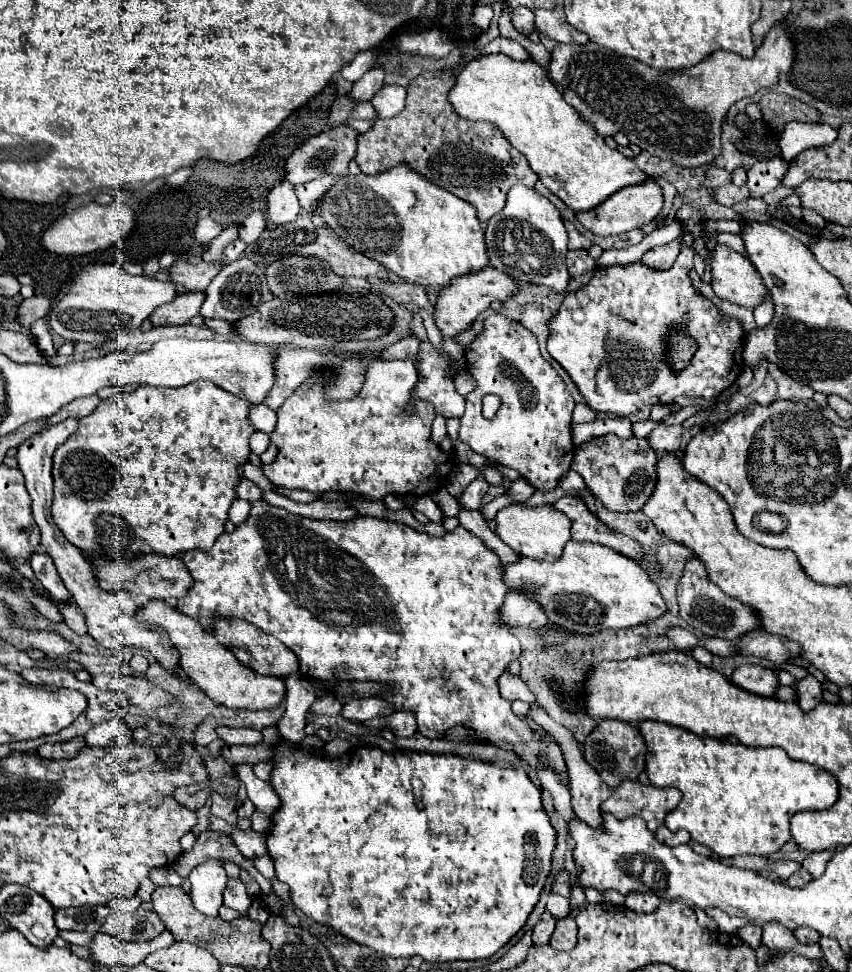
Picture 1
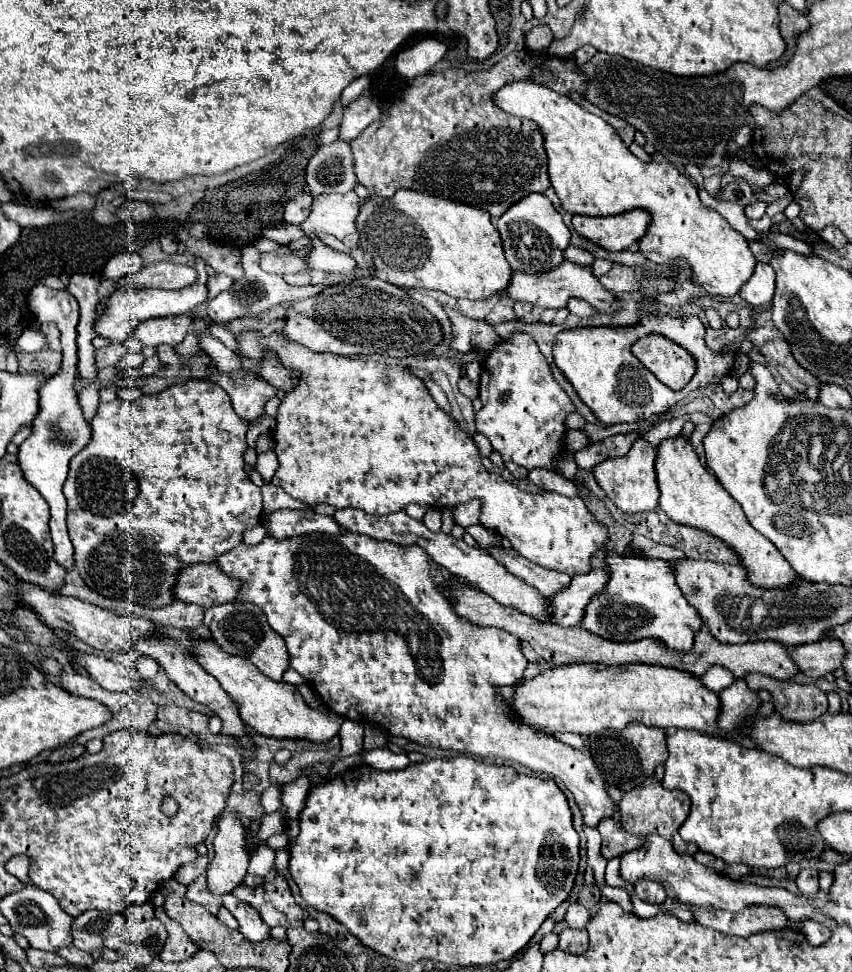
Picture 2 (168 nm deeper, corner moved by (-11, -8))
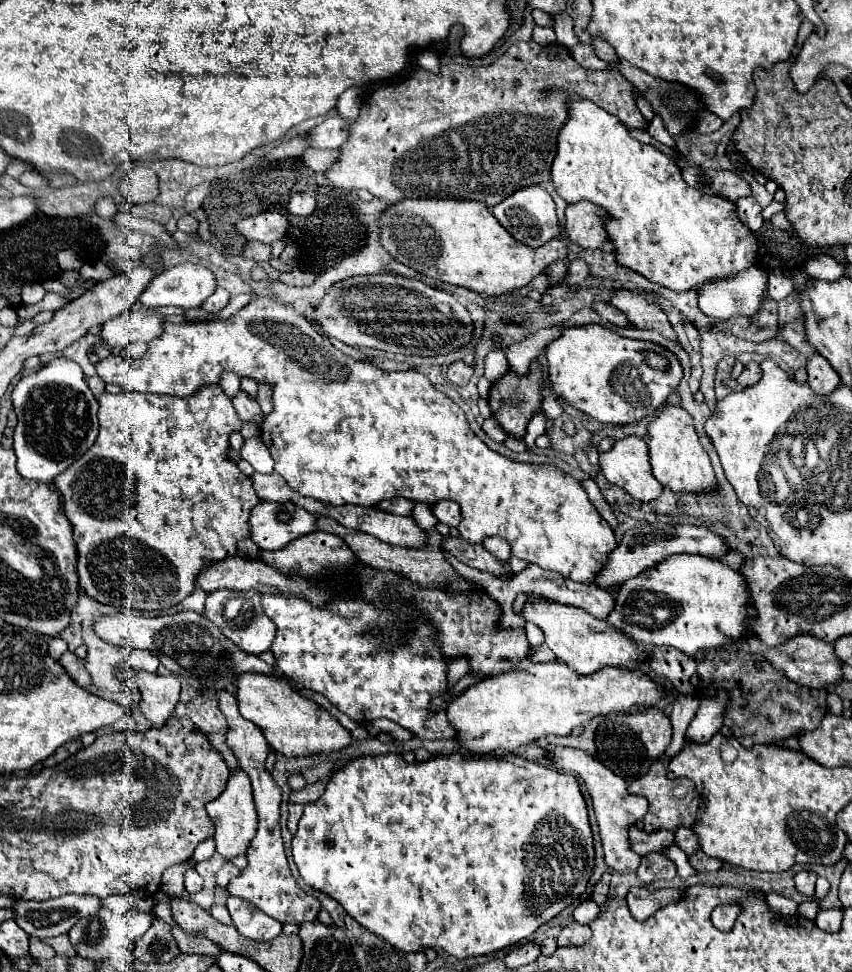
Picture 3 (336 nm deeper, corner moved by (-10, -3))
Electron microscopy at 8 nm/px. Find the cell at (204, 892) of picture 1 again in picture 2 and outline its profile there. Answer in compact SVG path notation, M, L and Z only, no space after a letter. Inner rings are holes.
M225 810L217 818L217 826L219 832L213 840L215 856L209 864L207 882L209 890L221 896L241 884L251 856L247 852L247 830L237 812Z

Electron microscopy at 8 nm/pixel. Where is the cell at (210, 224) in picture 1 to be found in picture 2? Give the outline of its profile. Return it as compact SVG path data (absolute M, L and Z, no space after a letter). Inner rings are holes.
M197 258L195 262L197 271L197 280L195 284L181 288L181 290L137 290L137 292L115 292L111 296L111 300L107 300L105 304L105 312L103 316L99 316L95 330L97 334L109 338L111 342L127 342L133 336L133 328L139 322L145 322L149 318L157 318L157 316L173 316L173 314L189 314L195 306L203 304L207 300L207 272L205 270L205 261Z

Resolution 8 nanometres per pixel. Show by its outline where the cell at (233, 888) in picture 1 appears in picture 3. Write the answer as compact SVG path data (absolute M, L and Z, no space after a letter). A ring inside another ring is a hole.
M230 895L226 901L226 907L232 915L234 927L240 931L240 935L248 939L270 941L282 933L282 925L276 919L258 911L252 903L246 903L244 899Z

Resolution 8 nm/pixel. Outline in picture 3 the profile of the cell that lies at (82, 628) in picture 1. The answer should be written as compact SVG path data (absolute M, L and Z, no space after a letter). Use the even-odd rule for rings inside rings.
M123 609L116 615L96 617L92 629L102 641L110 645L154 651L156 655L160 655L160 661L168 671L184 677L192 687L200 689L200 695L204 697L214 697L220 689L232 691L234 681L240 673L272 671L272 667L260 661L256 655L246 655L246 651L238 651L238 647L234 647L230 639L218 633L218 627L214 627L214 623L206 621L204 615L194 611L164 617L147 617L139 615L135 610Z

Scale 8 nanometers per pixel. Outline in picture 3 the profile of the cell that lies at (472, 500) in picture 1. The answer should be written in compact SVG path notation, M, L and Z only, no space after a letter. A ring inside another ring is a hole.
M438 501L434 507L432 507L436 519L448 527L458 527L458 523L462 521L462 515L460 515L460 505L454 503L454 501Z

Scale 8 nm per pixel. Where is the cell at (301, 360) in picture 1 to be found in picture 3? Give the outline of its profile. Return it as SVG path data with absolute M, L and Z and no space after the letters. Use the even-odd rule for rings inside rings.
M266 383L258 385L258 403L266 415L272 412L272 389L270 389L270 385L266 385Z

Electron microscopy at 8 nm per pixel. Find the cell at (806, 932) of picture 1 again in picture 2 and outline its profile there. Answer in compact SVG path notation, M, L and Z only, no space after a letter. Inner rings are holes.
M807 920L807 924L801 930L807 936L809 944L815 944L815 946L817 944L823 944L827 938L831 938L831 930L827 926L815 922L815 920Z

